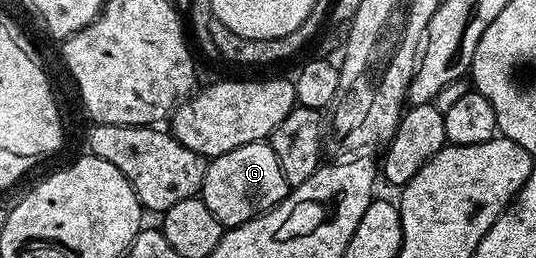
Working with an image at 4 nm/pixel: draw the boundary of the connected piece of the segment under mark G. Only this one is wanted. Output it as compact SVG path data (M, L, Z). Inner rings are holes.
M263 140L235 147L235 151L212 158L206 164L199 196L211 207L211 215L219 219L222 227L232 227L274 209L289 194L290 188L272 144Z

